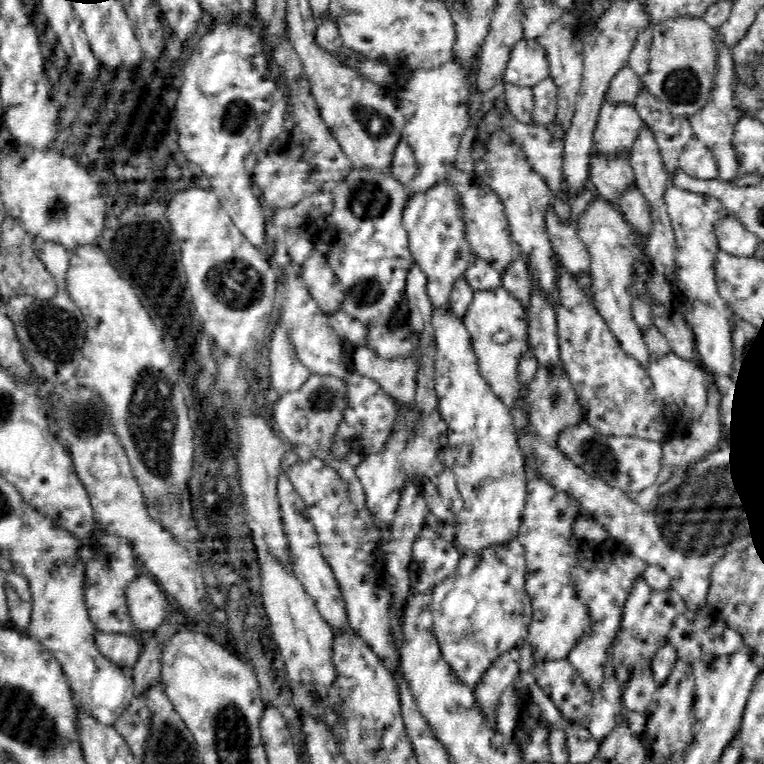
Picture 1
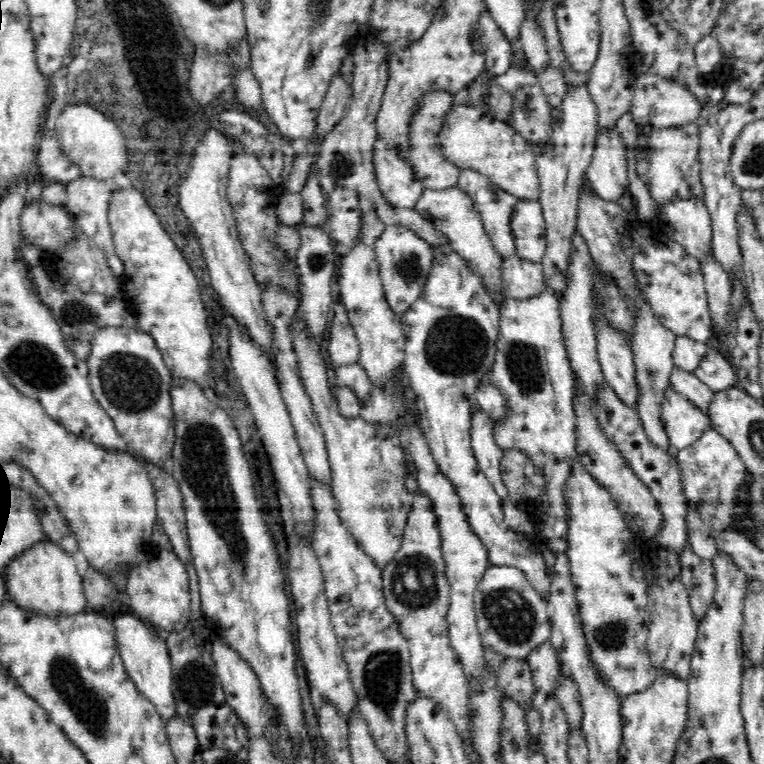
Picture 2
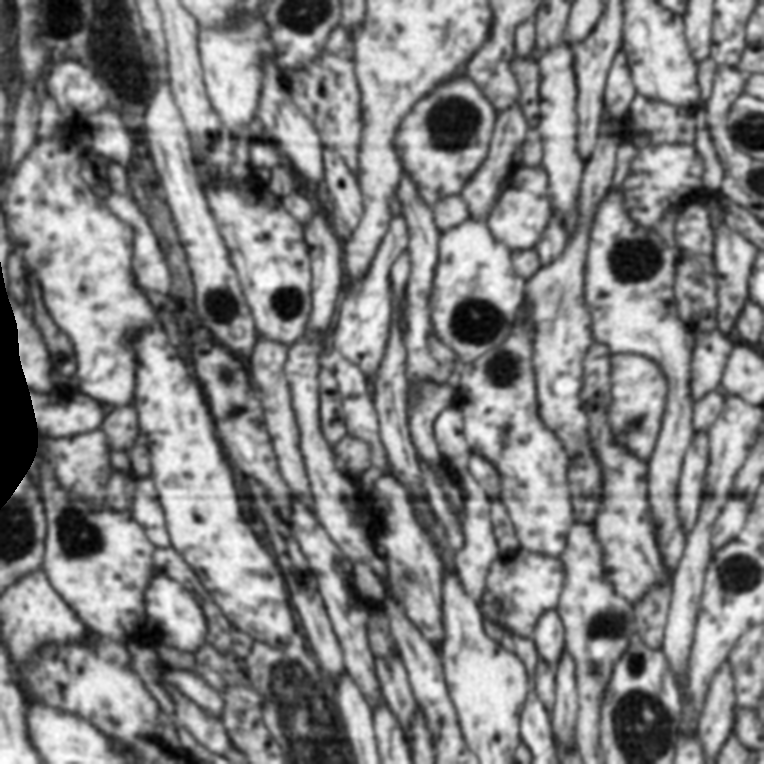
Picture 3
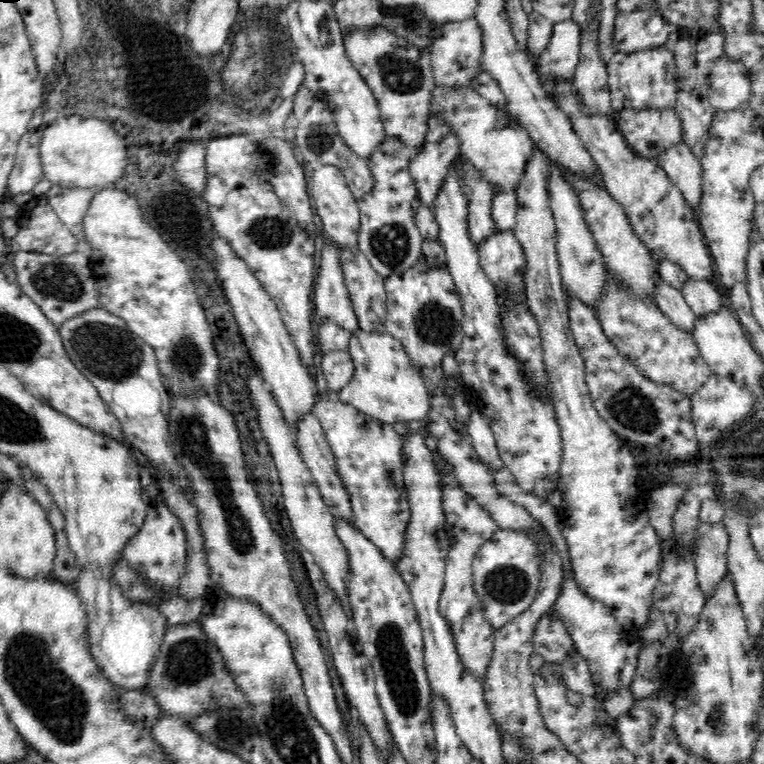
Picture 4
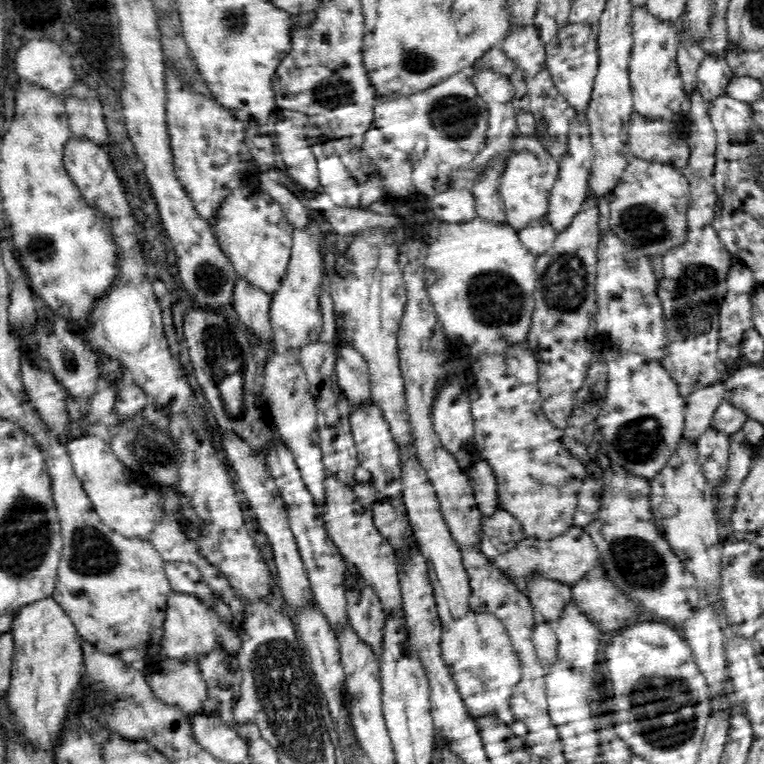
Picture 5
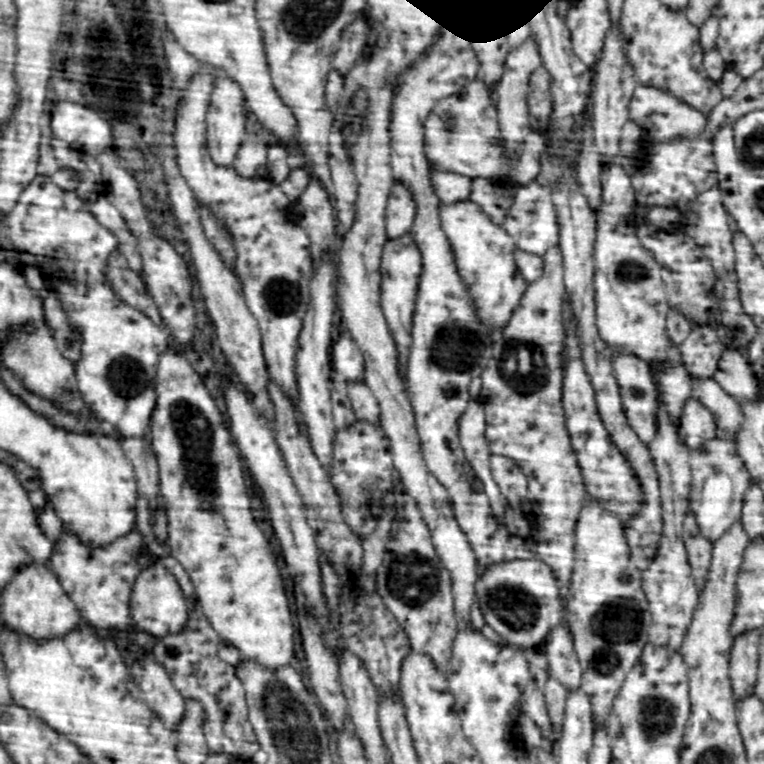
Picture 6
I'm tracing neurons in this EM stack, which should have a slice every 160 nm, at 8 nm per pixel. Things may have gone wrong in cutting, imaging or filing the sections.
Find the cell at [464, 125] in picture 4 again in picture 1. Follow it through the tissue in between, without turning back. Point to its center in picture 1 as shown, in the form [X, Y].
[488, 234]

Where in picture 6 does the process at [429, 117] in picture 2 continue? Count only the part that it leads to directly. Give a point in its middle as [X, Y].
[450, 186]

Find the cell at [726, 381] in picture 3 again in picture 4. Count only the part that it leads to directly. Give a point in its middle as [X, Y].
[703, 298]

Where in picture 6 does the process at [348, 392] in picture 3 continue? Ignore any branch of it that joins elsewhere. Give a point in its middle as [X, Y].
[348, 363]

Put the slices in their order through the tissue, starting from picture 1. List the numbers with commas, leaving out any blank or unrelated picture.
1, 4, 2, 6, 3, 5

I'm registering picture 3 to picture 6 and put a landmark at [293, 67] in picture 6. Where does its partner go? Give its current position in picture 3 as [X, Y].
[295, 65]

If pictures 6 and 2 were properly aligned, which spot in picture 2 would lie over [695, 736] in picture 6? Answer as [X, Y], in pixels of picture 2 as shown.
[698, 747]

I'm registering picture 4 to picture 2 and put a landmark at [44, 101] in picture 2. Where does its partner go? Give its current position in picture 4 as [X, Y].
[29, 111]

